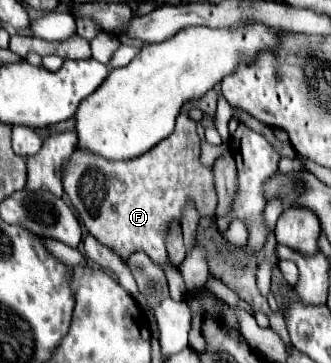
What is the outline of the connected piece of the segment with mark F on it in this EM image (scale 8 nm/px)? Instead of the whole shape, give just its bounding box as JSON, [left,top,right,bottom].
[63,112,217,300]

